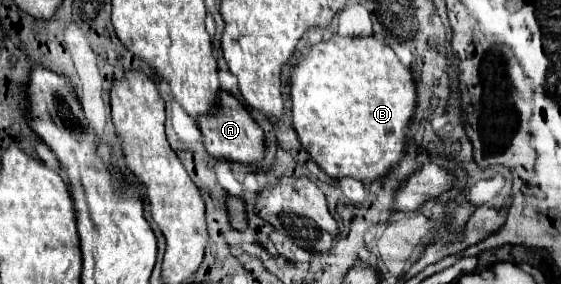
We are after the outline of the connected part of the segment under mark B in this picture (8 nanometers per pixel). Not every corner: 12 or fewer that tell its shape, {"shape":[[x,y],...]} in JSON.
{"shape":[[374,37],[290,75],[292,127],[332,179],[404,155],[416,85]]}

